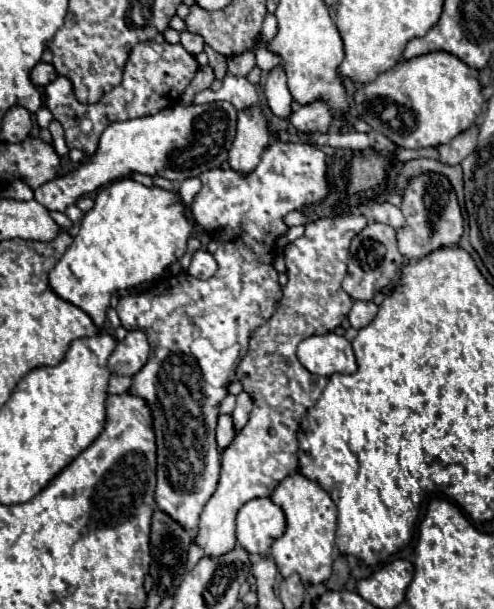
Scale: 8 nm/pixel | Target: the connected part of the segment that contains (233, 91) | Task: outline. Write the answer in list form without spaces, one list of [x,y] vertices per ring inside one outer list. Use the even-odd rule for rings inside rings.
[[[226,75],[223,79],[222,89],[220,91],[200,91],[194,95],[192,103],[210,103],[214,99],[224,99],[234,105],[238,111],[256,105],[258,103],[258,93],[252,83],[248,83],[245,77]]]

